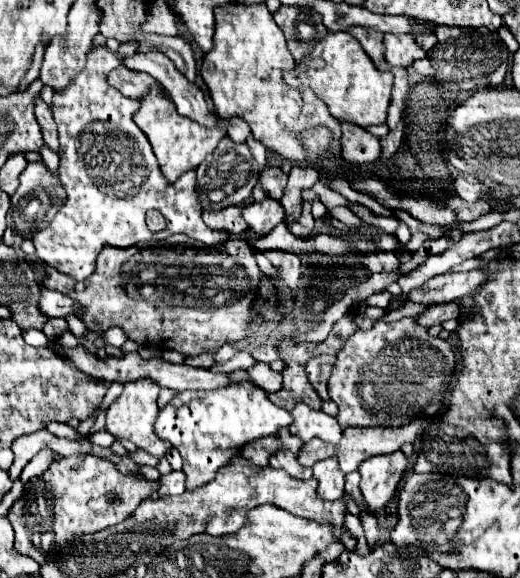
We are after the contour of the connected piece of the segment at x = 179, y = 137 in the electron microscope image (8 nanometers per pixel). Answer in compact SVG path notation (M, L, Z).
M151 92L149 96L145 96L133 120L149 138L153 152L157 156L159 168L169 182L175 182L181 174L195 170L201 164L201 160L205 160L207 152L213 152L219 140L225 136L225 132L221 130L209 130L185 116L179 116L175 112L175 104L167 96L161 96L161 92Z

